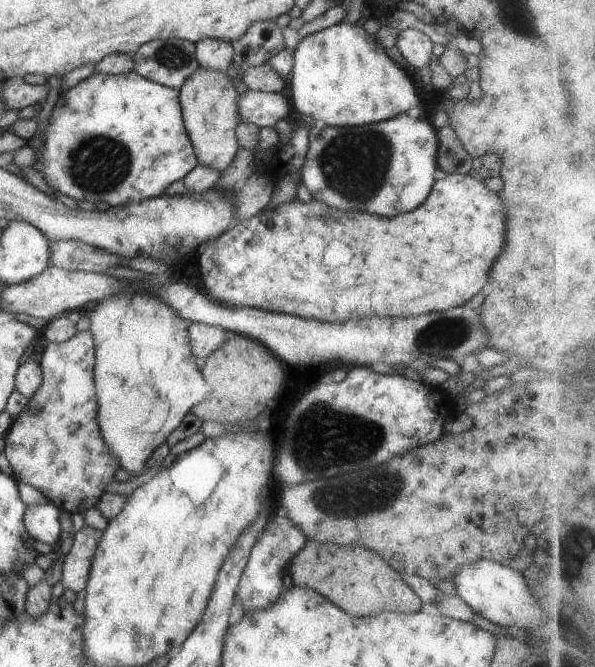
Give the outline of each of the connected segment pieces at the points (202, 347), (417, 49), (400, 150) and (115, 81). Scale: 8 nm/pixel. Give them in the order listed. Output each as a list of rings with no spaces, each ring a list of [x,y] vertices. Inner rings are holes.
[[[190,323],[188,336],[192,352],[196,358],[207,358],[222,346],[228,332],[223,328],[202,323]]]
[[[407,28],[400,31],[395,44],[406,62],[414,68],[423,68],[435,59],[432,54],[434,42],[426,33]]]
[[[406,113],[353,127],[312,124],[301,180],[314,199],[343,211],[398,216],[418,208],[432,190],[439,140],[433,123]]]
[[[136,71],[119,75],[94,72],[76,87],[62,91],[44,138],[44,152],[35,150],[37,173],[70,198],[106,202],[111,207],[164,195],[170,184],[184,178],[199,163],[183,123],[179,90],[145,79]]]

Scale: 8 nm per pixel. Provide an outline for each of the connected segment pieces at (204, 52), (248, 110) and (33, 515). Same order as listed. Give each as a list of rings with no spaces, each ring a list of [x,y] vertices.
[[[205,38],[195,43],[195,55],[200,67],[226,72],[231,67],[233,46],[224,39]]]
[[[248,89],[239,100],[241,121],[262,127],[274,127],[277,121],[288,119],[290,104],[281,93],[263,93]]]
[[[50,502],[36,507],[28,506],[23,514],[26,532],[34,541],[50,544],[54,549],[57,549],[65,536],[58,521],[60,511],[55,504]]]

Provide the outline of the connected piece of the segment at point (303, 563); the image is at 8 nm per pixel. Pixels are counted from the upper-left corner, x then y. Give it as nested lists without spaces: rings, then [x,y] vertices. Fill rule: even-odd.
[[[308,540],[288,564],[295,585],[318,590],[330,602],[354,616],[376,616],[385,612],[411,613],[423,610],[417,596],[397,570],[373,550],[363,546]]]

